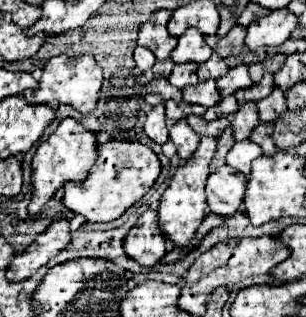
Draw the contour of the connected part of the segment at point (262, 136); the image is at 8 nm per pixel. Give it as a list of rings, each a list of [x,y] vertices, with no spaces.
[[[261,121],[259,127],[255,127],[253,133],[251,133],[251,137],[249,137],[253,143],[257,143],[263,149],[263,155],[275,155],[277,153],[277,147],[273,143],[271,133],[273,133],[273,125]]]

